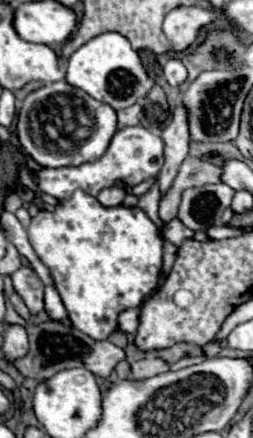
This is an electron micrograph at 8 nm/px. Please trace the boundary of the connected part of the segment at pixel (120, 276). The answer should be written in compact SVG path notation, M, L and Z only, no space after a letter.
M79 189L71 199L59 201L51 213L37 213L27 233L33 251L51 271L73 327L97 341L117 331L121 311L139 307L157 289L163 237L141 207L105 207Z

